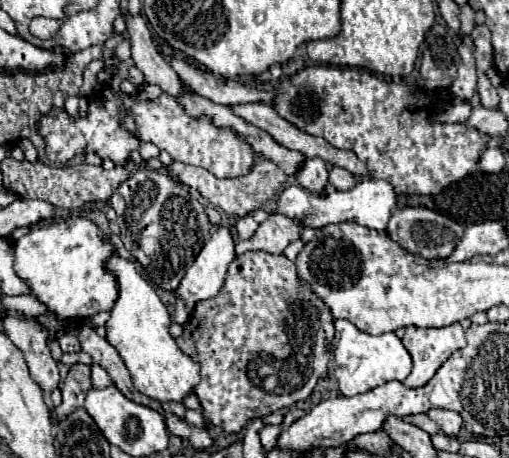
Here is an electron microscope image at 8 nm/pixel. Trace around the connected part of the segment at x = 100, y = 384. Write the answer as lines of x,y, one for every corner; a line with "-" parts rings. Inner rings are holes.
92,365
92,385
96,389
104,389
104,387
112,385
112,379
108,377
108,373
100,365

